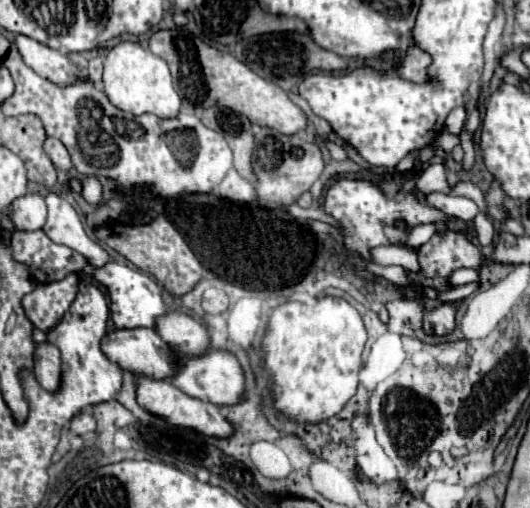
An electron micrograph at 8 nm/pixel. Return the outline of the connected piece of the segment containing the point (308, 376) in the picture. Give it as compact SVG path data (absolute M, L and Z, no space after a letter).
M325 296L313 304L285 302L277 306L263 338L265 368L273 376L277 410L299 422L323 422L339 414L357 390L365 342L365 324L343 298Z

